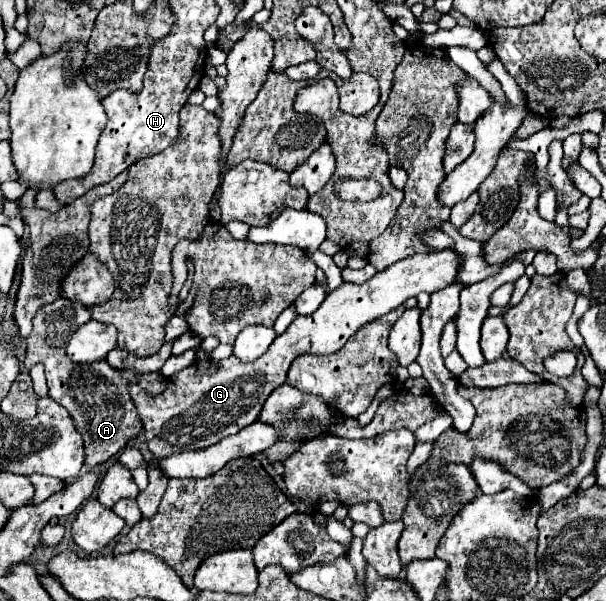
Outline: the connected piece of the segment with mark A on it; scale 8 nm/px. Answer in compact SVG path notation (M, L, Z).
M66 297L42 307L32 321L34 329L28 337L26 361L40 361L46 367L50 397L58 401L62 407L66 407L68 413L72 415L76 429L84 437L86 465L94 467L110 459L112 455L116 455L142 429L138 409L134 407L134 401L128 393L130 385L138 383L148 395L154 397L166 389L166 379L162 375L146 377L146 375L138 375L132 371L114 371L108 363L98 363L92 367L92 371L88 371L88 367L80 367L72 363L70 359L66 359L64 349L72 335L72 325L82 325L86 321L90 321L90 309Z

